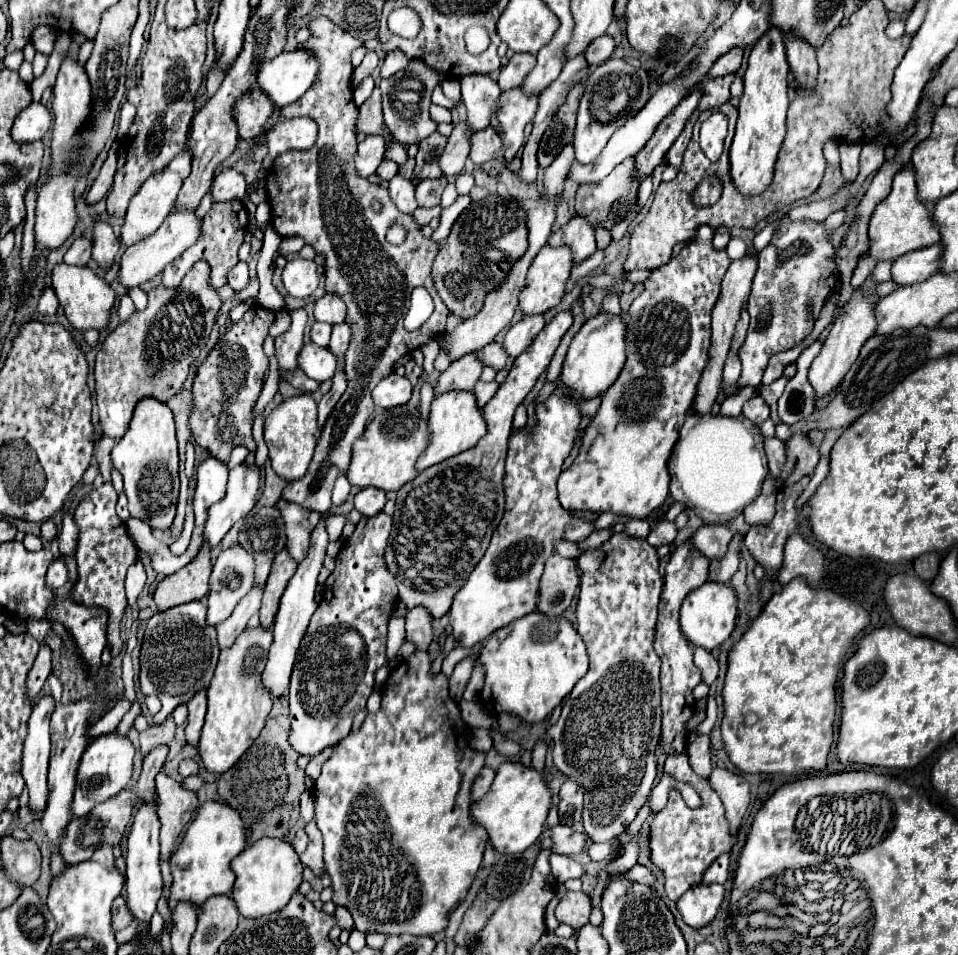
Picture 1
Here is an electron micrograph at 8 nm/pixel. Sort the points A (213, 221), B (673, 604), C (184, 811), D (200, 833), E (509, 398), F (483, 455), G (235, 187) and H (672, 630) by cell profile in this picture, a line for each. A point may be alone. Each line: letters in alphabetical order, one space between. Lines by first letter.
A
B H
C
D
E F
G

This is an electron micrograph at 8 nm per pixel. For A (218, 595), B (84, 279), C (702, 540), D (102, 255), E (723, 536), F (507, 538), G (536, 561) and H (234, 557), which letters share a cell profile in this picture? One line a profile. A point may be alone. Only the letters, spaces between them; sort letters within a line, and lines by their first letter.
A H
B
C E
D
F G

